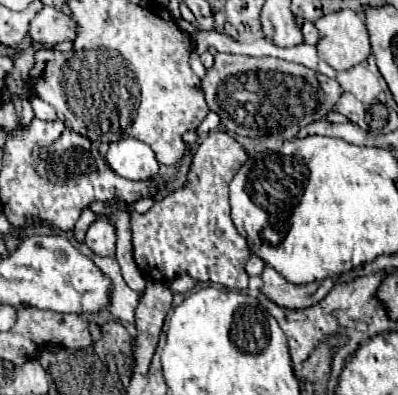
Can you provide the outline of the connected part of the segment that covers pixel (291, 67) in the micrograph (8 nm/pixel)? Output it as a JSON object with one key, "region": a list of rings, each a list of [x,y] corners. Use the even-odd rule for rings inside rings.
{"region":[[[216,52],[214,66],[206,72],[206,78],[202,80],[202,90],[208,108],[220,116],[222,124],[230,132],[250,138],[276,134],[284,140],[294,138],[298,128],[304,128],[306,124],[320,120],[328,112],[332,112],[336,100],[342,94],[342,88],[336,80],[318,74],[306,66],[278,58],[252,58],[224,52]]]}

